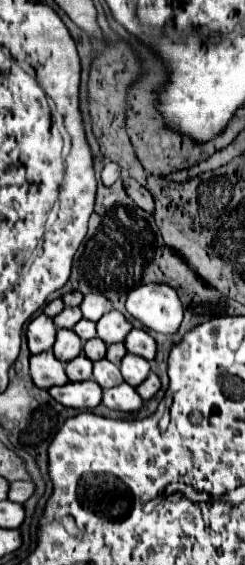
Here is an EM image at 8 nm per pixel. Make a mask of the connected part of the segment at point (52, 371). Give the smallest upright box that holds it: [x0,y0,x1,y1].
[30,351,68,389]

